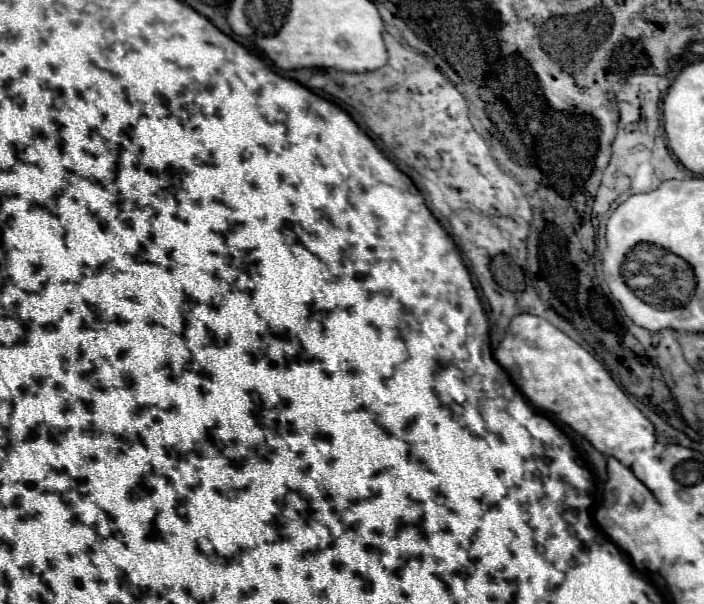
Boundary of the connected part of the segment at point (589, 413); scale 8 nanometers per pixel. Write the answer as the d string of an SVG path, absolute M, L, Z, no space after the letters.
M533 314L515 316L511 332L495 350L495 358L535 408L555 414L585 436L603 456L645 450L655 444L651 420L615 384L605 366L545 318Z

